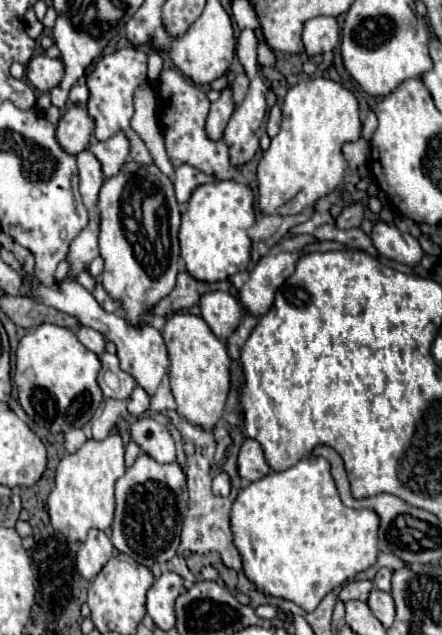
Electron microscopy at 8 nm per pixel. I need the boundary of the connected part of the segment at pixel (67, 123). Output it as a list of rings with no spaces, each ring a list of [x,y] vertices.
[[[71,106],[61,118],[55,128],[55,136],[67,154],[79,154],[87,148],[93,136],[93,122],[87,110],[79,106]]]

